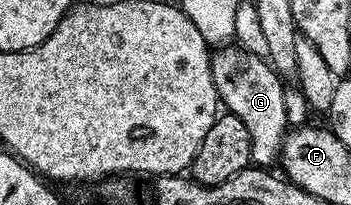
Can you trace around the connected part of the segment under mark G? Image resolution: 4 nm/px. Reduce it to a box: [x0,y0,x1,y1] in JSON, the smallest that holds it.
[210,44,288,167]

